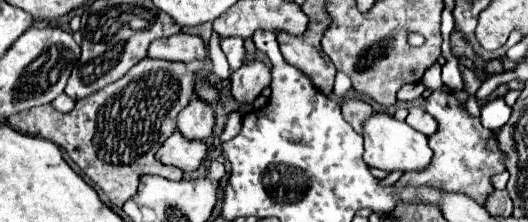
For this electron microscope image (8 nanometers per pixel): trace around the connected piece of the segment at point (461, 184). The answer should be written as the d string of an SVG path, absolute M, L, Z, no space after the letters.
M441 86L439 90L433 90L429 98L423 98L423 108L439 122L439 130L429 136L429 148L435 152L435 156L425 172L403 174L395 188L429 186L441 192L465 194L477 200L477 204L485 206L487 198L495 192L491 178L505 170L505 152L501 152L497 144L497 132L483 128L479 118L467 112L465 102L461 102L455 96L455 90L449 86Z

